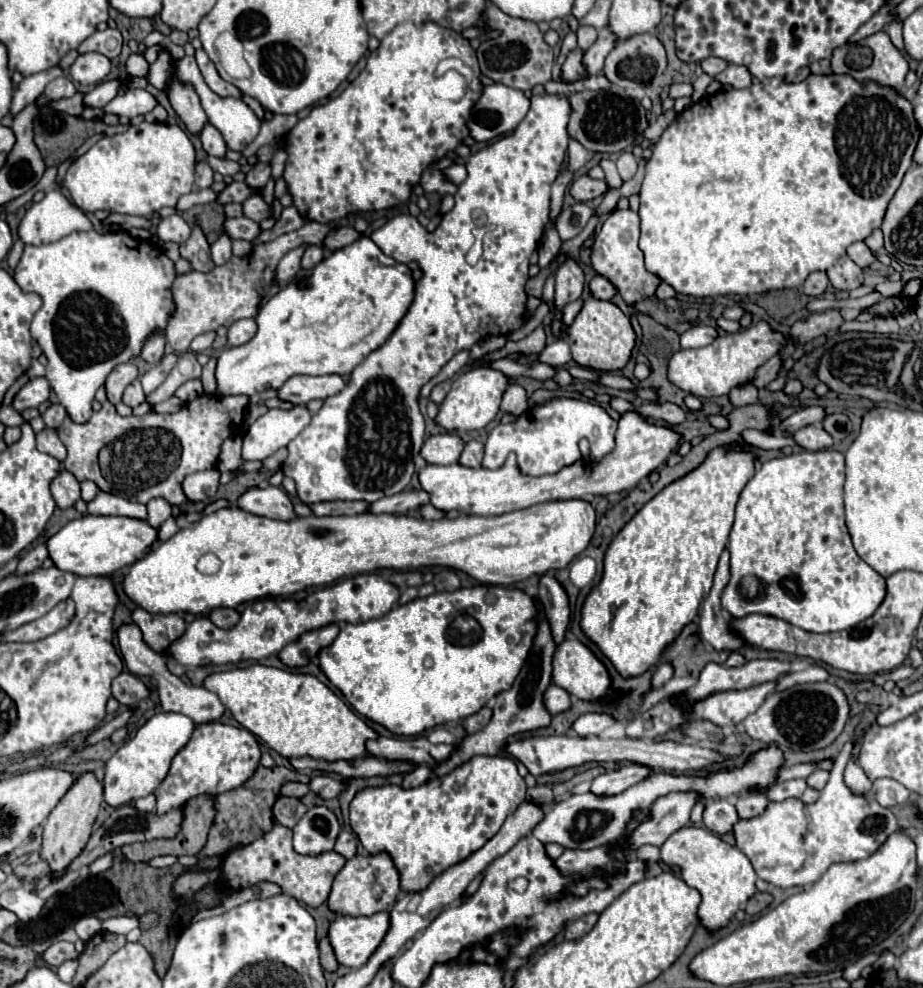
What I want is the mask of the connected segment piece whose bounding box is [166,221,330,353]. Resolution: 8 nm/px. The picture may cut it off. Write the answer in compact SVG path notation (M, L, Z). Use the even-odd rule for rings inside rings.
M308 221L304 227L292 233L284 233L282 237L254 245L248 259L246 257L234 257L224 263L222 267L214 267L210 273L198 273L190 271L186 275L178 275L172 285L172 297L174 297L174 311L166 325L166 341L176 353L188 351L192 339L196 335L216 331L220 325L230 327L234 321L256 317L258 305L268 293L266 289L272 287L272 281L276 277L278 261L294 247L308 243L308 245L320 245L322 233L330 229L328 225L320 225L314 221Z

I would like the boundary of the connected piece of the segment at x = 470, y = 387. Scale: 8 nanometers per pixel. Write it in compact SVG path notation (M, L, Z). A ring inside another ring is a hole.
M474 367L466 369L456 375L452 389L448 391L446 399L438 405L438 415L434 417L434 423L444 427L447 432L474 431L486 427L500 409L502 393L508 387L508 377L492 367Z

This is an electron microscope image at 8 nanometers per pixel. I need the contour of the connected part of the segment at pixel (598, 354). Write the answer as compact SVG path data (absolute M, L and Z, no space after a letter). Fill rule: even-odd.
M592 295L584 299L580 313L576 315L574 323L568 327L568 343L572 349L572 357L580 367L588 367L594 371L614 371L622 369L632 353L634 347L634 329L630 319L610 301L594 299Z

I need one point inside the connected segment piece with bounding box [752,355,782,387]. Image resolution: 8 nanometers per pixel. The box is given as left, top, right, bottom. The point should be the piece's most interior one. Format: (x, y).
(767, 372)

